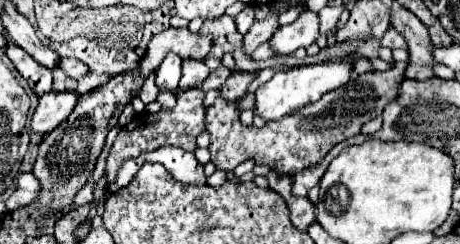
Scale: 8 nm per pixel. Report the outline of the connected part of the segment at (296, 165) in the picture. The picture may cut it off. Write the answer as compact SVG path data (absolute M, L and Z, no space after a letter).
M395 62L393 68L385 72L365 72L355 80L349 80L345 88L337 88L325 94L321 100L317 100L317 104L309 104L289 116L283 116L281 120L267 122L261 130L245 128L239 122L235 102L217 98L207 108L205 116L205 128L211 134L211 162L223 172L233 172L241 162L255 160L259 166L269 166L279 174L293 176L321 162L335 144L357 136L367 120L381 116L383 108L397 98L397 90L405 80L405 68L405 62Z

